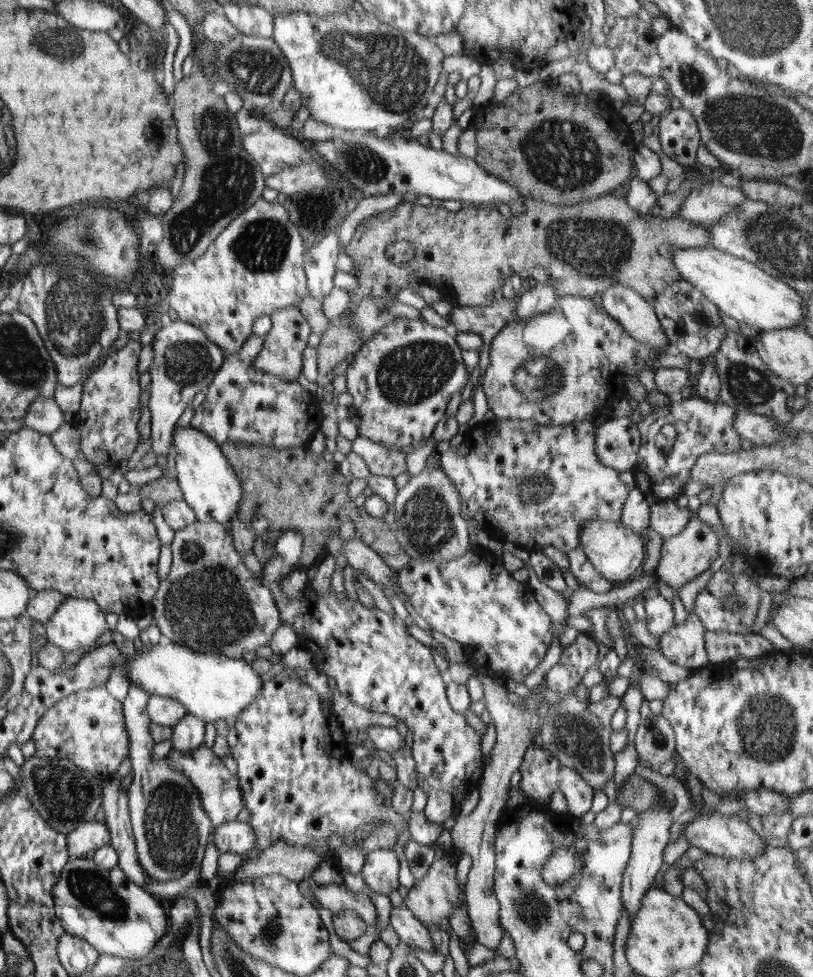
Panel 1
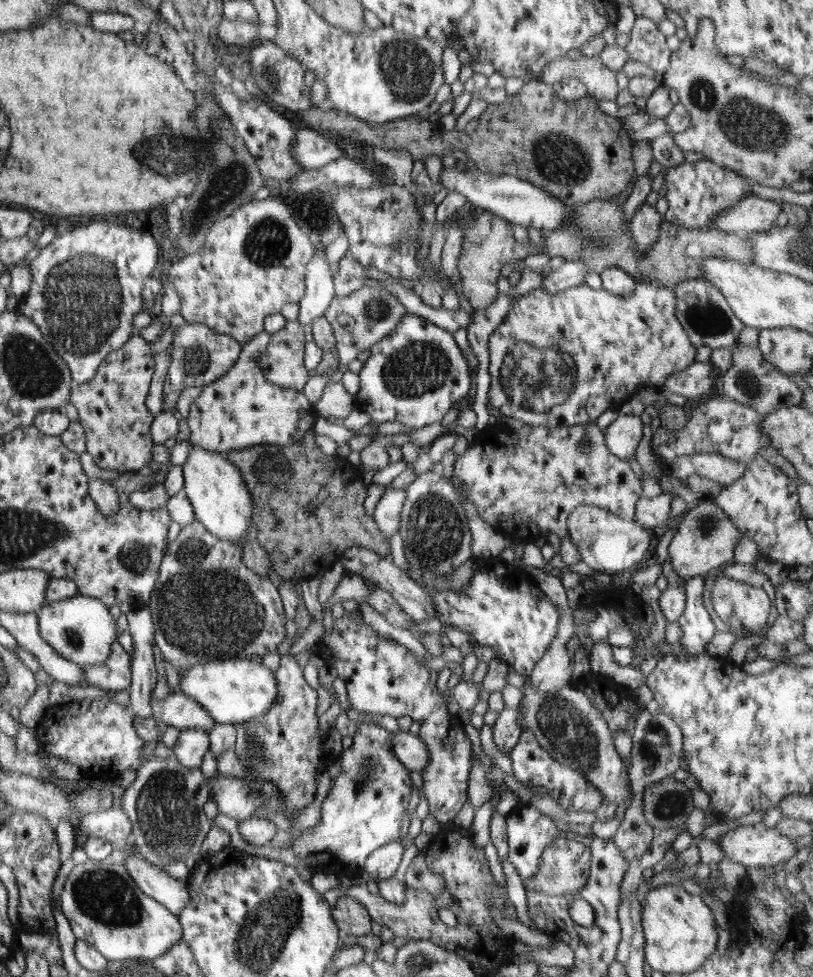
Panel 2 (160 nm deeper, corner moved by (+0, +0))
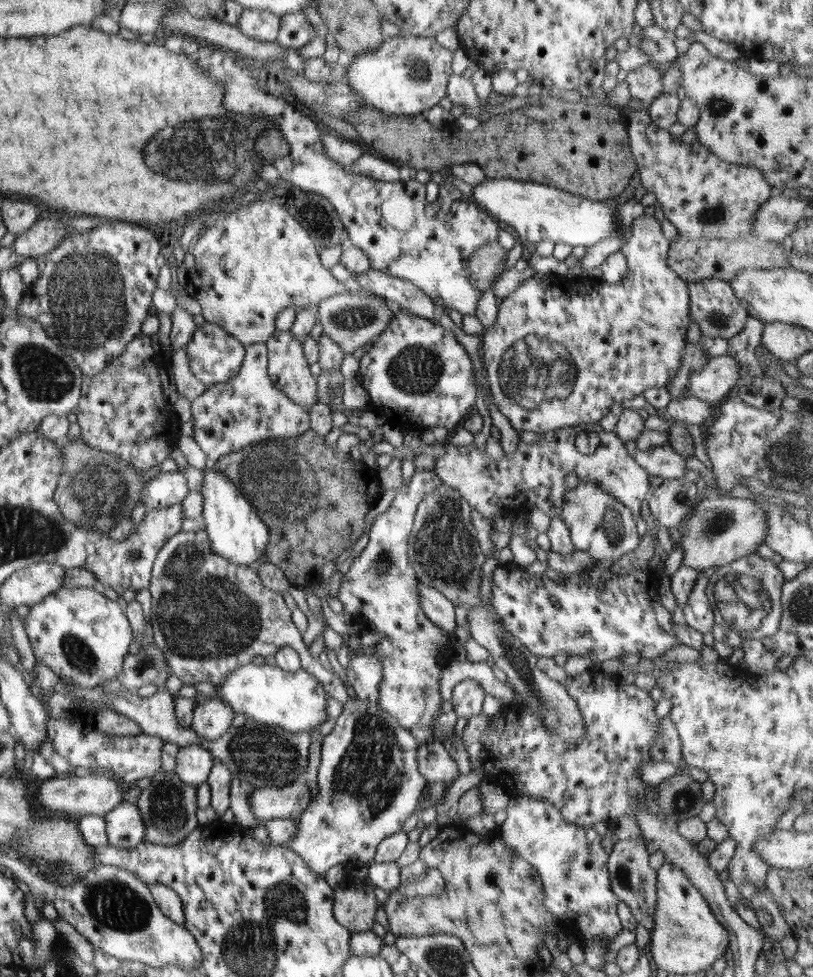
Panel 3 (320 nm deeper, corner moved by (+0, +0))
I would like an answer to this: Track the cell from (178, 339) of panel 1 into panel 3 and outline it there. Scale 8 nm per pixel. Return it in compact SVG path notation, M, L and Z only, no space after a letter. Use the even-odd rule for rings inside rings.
M206 321L196 328L185 347L189 356L190 370L205 385L224 383L238 374L245 357L245 346L224 327Z

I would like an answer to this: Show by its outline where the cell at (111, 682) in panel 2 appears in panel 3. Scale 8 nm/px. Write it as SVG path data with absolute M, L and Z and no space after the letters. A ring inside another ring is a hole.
M156 643L144 645L137 654L127 654L121 675L117 678L126 690L136 689L147 684L163 688L171 668L164 653Z

